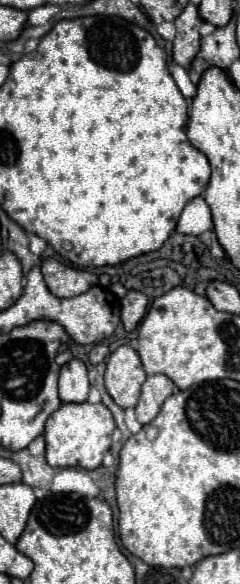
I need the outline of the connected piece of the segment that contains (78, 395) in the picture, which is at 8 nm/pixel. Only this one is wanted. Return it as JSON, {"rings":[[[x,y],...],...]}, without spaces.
{"rings":[[[71,359],[61,367],[59,373],[59,397],[63,403],[83,403],[87,401],[87,393],[87,367],[81,359]]]}

